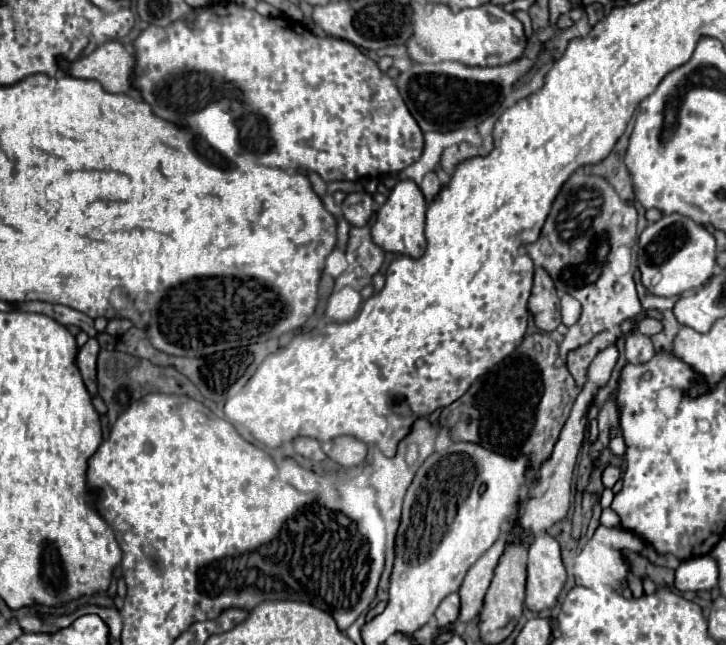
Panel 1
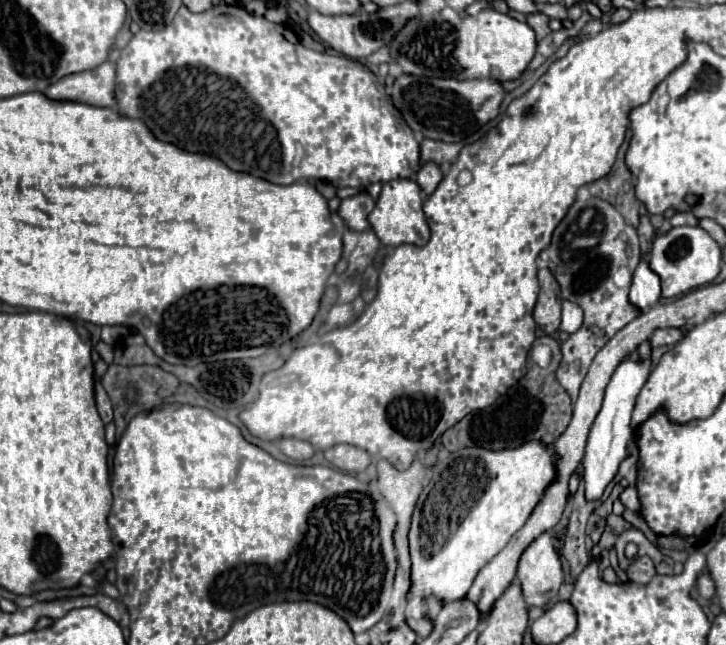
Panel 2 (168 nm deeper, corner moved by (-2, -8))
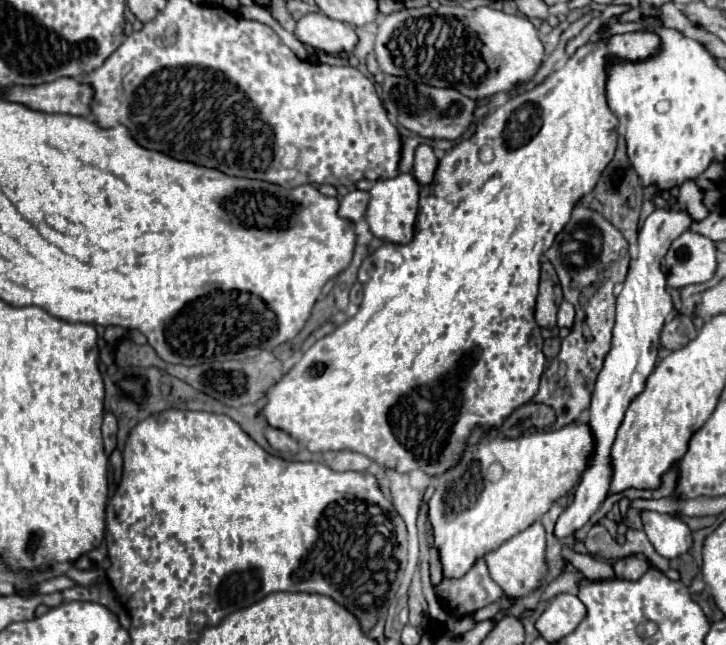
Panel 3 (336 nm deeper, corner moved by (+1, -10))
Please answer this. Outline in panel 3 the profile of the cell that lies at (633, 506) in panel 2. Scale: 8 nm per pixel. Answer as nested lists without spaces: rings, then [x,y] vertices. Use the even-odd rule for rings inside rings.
[[[644,510],[640,518],[642,518],[648,540],[652,542],[654,550],[660,556],[672,560],[680,554],[686,554],[692,548],[694,538],[686,522],[676,520],[670,514],[660,514],[660,512],[650,512],[650,510]]]

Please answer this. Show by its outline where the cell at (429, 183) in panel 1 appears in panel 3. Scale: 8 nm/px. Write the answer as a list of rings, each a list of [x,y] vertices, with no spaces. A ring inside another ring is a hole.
[[[426,144],[418,146],[416,148],[416,158],[414,158],[414,170],[412,174],[416,176],[416,180],[420,184],[430,184],[434,180],[434,174],[436,174],[436,168],[438,168],[438,160],[434,156],[434,150]]]

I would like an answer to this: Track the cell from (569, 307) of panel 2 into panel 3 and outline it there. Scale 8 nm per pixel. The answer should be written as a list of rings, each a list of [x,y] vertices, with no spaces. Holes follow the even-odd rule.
[[[562,302],[558,310],[558,326],[560,328],[572,328],[574,324],[574,306],[570,302]]]

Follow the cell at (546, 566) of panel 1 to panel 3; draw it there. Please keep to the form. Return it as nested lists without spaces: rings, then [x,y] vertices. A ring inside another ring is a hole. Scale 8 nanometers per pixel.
[[[534,522],[530,528],[526,528],[524,532],[516,534],[516,536],[512,536],[498,550],[494,550],[486,556],[488,556],[488,560],[486,560],[488,572],[490,572],[492,580],[504,590],[506,596],[514,596],[514,598],[528,596],[530,592],[534,592],[536,588],[542,586],[542,580],[548,574],[544,526],[540,522]]]

